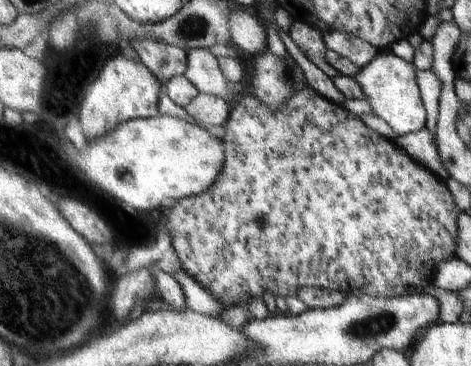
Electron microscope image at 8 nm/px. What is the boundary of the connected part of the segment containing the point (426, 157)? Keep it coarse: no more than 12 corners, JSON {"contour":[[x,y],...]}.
{"contour":[[426,126],[397,137],[404,150],[440,182],[450,177],[440,160],[436,138]]}

